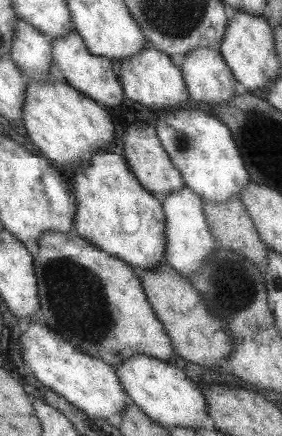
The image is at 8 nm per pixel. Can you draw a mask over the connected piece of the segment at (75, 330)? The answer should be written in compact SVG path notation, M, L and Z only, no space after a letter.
M76 229L69 234L48 230L37 245L40 248L35 257L40 286L40 316L49 328L53 328L53 332L59 332L81 352L100 358L114 367L138 354L154 356L163 361L173 358L176 349L172 338L148 299L144 282L133 266L85 240Z

